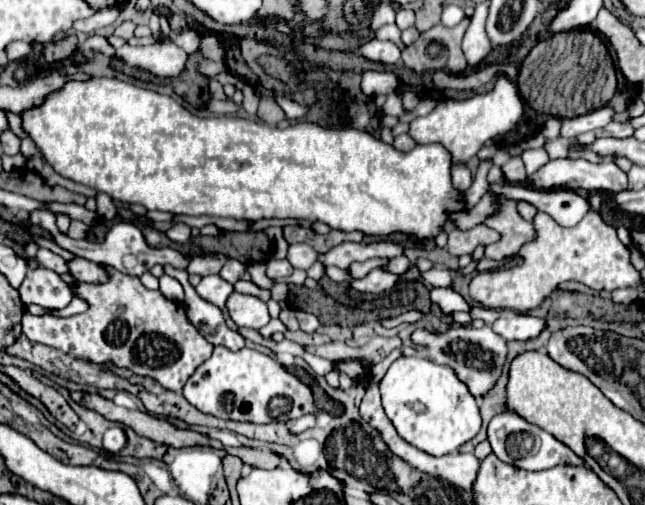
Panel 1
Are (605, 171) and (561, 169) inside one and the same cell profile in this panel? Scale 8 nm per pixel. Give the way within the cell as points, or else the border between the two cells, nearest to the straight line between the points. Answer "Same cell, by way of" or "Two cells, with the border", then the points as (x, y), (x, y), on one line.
Same cell, by way of (585, 174)

